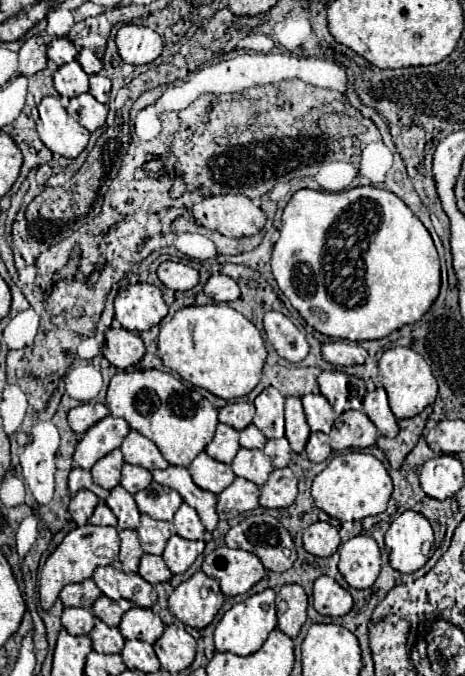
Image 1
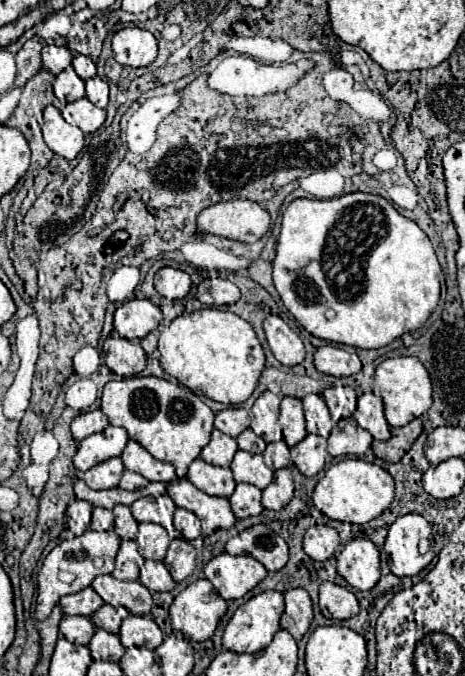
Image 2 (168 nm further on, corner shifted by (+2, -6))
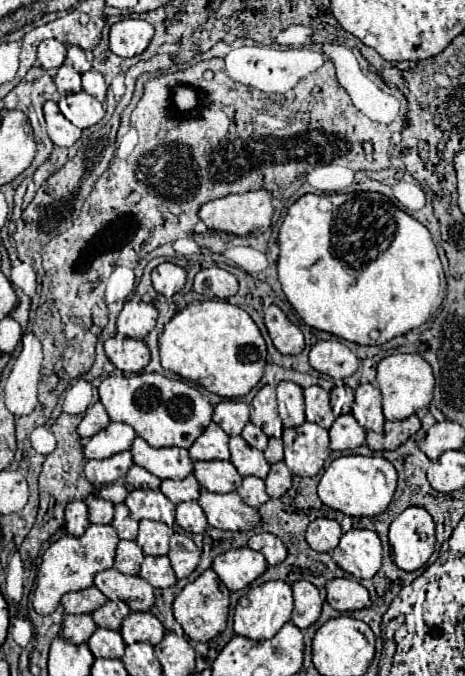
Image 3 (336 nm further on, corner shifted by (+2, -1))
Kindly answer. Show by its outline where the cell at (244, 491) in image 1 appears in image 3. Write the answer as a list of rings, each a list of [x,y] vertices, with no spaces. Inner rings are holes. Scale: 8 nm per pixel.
[[[244,477],[242,485],[236,491],[244,499],[244,503],[250,507],[260,507],[262,503],[266,503],[270,499],[266,493],[264,479],[260,479],[260,477]]]

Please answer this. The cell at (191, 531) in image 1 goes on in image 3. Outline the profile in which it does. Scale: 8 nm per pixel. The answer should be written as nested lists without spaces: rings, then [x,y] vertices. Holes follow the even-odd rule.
[[[198,501],[180,503],[176,509],[176,523],[188,533],[204,533],[208,527],[206,513],[198,505]]]

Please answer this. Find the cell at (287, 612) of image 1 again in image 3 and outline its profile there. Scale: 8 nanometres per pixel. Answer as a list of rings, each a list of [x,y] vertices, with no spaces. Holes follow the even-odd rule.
[[[298,581],[292,585],[292,589],[294,589],[294,611],[290,621],[304,631],[318,621],[322,613],[322,599],[318,589],[310,581]]]

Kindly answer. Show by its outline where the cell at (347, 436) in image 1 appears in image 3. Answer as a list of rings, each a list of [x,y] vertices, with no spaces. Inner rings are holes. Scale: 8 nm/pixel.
[[[340,415],[330,427],[330,449],[332,451],[356,449],[364,443],[364,439],[366,439],[366,429],[360,427],[352,415]]]

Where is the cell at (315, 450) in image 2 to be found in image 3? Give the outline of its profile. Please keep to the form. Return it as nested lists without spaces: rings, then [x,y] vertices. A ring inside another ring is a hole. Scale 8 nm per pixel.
[[[310,421],[284,429],[282,441],[284,461],[288,469],[298,477],[314,477],[330,455],[328,431]]]

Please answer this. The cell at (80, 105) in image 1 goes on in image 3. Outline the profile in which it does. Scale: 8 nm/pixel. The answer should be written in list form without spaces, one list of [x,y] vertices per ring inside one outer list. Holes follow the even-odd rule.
[[[80,91],[74,95],[64,95],[58,103],[62,115],[74,123],[78,129],[86,129],[96,125],[104,117],[104,105],[92,95]]]

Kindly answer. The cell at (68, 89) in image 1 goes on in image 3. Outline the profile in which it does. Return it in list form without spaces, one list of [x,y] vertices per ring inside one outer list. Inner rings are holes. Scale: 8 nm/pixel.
[[[64,63],[64,65],[58,69],[58,73],[56,73],[56,77],[54,77],[54,83],[56,83],[60,95],[70,95],[70,93],[82,91],[80,73],[74,71],[74,67],[70,67],[68,63]]]

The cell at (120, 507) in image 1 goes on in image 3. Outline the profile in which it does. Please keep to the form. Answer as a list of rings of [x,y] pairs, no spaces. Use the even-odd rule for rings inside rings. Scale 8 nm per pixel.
[[[124,503],[116,505],[112,527],[118,531],[120,539],[136,539],[136,535],[138,535],[138,521],[134,521],[130,517],[130,511]]]

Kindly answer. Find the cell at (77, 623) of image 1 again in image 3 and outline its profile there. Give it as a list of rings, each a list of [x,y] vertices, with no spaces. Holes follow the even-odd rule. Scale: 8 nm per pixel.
[[[66,615],[62,623],[62,637],[74,645],[86,643],[96,631],[96,623],[90,615]]]

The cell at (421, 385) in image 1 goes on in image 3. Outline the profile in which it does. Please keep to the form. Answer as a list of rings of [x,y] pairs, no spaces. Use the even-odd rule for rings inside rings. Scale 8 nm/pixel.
[[[390,355],[378,363],[376,381],[382,391],[382,407],[384,417],[388,421],[398,421],[414,415],[418,409],[426,407],[432,401],[434,391],[434,375],[430,363],[426,363],[420,355]]]

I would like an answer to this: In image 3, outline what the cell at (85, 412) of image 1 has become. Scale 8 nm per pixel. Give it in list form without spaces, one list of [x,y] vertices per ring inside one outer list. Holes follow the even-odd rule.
[[[96,401],[92,407],[88,407],[84,419],[78,425],[78,433],[80,437],[94,437],[98,431],[106,429],[110,423],[110,417],[104,409],[104,405],[100,401]]]

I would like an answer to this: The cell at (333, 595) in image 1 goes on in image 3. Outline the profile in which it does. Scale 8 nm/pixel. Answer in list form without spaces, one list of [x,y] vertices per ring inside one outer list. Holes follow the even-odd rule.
[[[332,579],[328,585],[328,603],[332,609],[344,613],[344,611],[356,611],[368,607],[370,593],[364,585],[358,583],[358,579]]]

